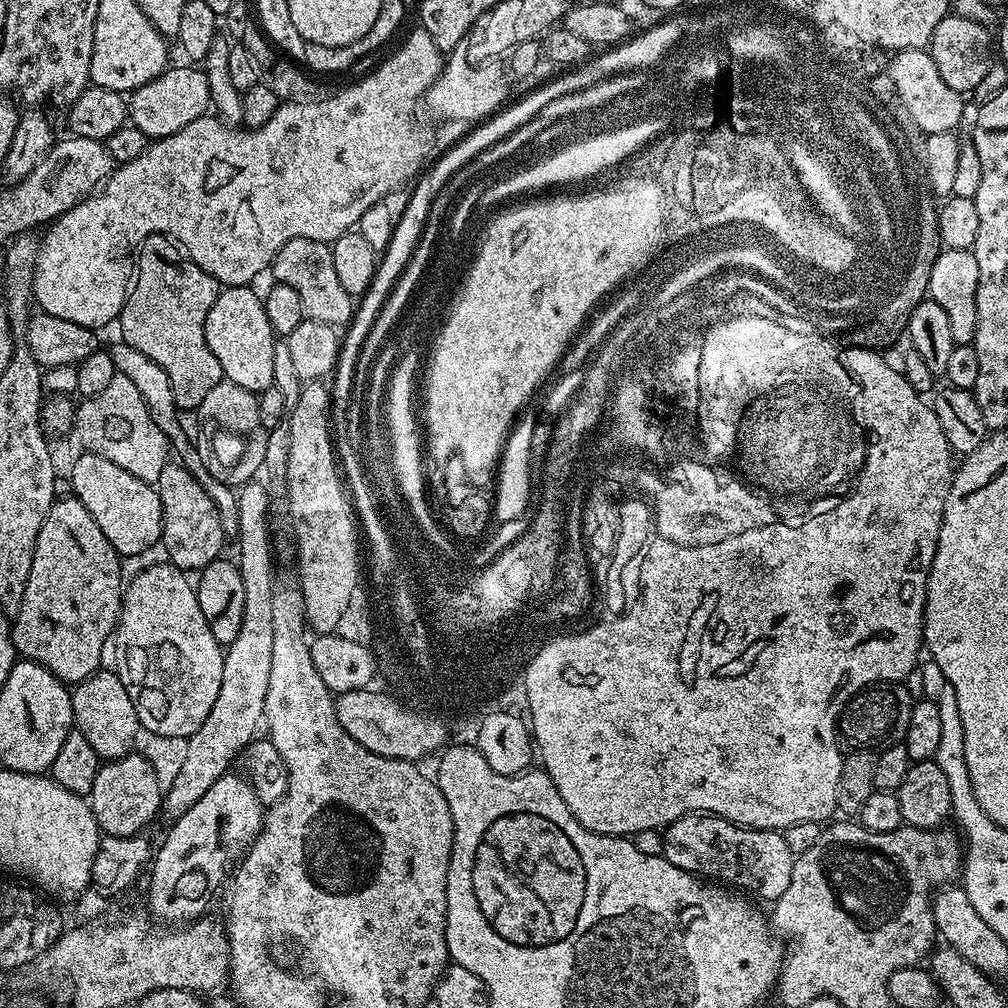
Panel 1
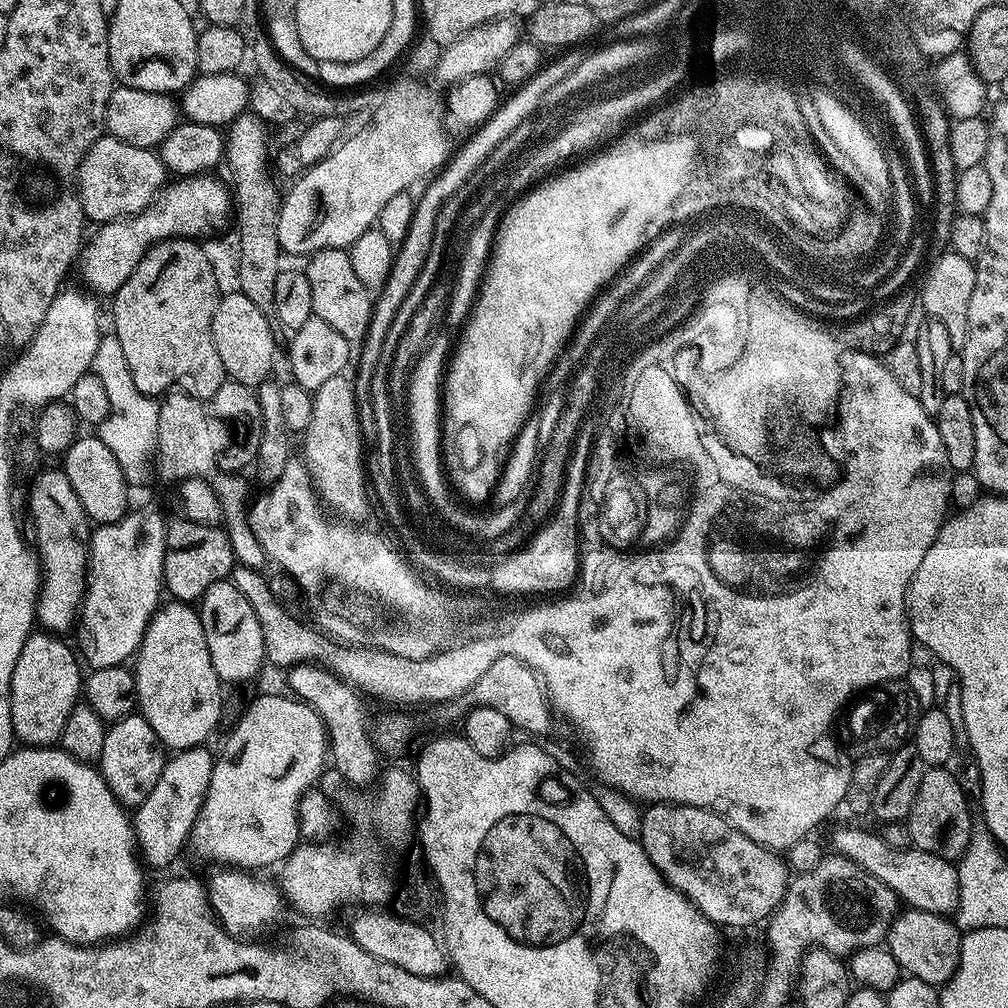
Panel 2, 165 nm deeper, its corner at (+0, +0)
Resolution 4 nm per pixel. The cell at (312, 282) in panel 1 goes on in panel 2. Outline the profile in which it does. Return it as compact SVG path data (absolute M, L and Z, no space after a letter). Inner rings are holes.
M323 248L311 253L307 257L306 267L303 269L310 284L310 295L314 304L312 315L322 318L346 338L349 349L359 350L366 338L366 326L370 324L370 314L374 303L373 293L366 290L354 275L350 266L348 253L343 248Z

